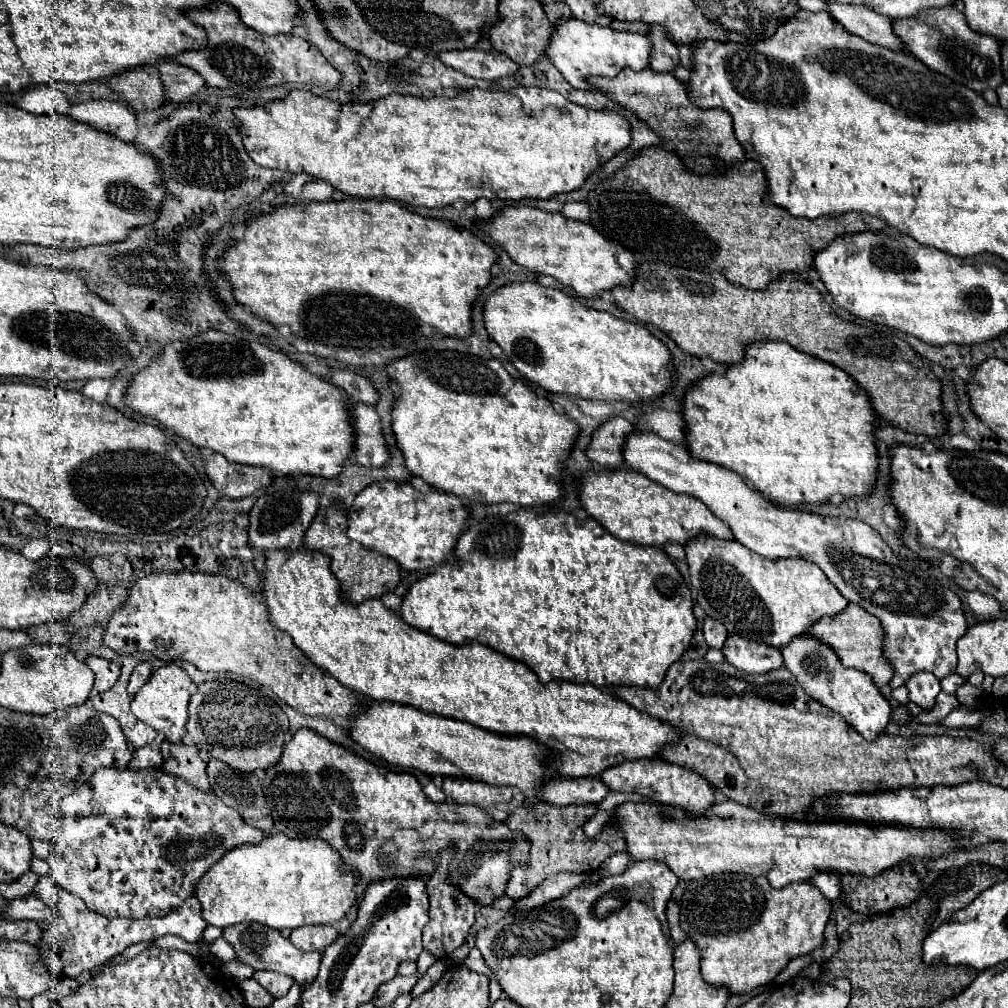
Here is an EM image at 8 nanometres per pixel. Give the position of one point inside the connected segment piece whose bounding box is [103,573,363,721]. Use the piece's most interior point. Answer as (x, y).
(215, 623)

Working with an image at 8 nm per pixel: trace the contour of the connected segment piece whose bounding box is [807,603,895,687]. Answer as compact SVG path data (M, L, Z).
M849 603L841 613L819 619L815 625L811 625L811 629L807 629L807 633L815 633L821 641L829 643L837 651L837 655L845 667L853 667L857 671L869 673L879 687L889 685L889 681L893 679L895 669L887 661L885 651L883 651L883 641L885 641L883 625L875 615L863 611L859 605Z

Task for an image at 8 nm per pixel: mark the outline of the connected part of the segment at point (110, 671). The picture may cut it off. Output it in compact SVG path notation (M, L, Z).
M89 655L85 663L95 673L95 691L99 691L99 693L109 691L115 685L115 681L119 679L119 665L115 661Z

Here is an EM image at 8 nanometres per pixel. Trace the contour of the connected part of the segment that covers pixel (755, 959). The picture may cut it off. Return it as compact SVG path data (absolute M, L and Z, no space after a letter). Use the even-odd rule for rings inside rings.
M743 873L711 875L707 879L689 881L681 903L681 925L701 951L703 979L707 983L725 985L731 993L749 993L759 985L767 985L791 957L811 955L815 949L821 949L829 915L831 901L825 899L825 895L809 881L773 889L765 877L751 877Z

